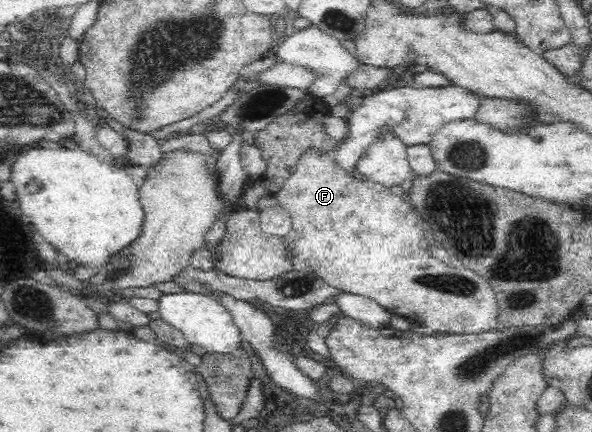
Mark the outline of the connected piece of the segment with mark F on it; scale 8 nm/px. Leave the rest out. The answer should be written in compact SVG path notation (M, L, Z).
M332 152L328 153L306 153L300 158L299 163L292 170L290 178L283 184L283 187L274 195L274 199L278 201L278 205L288 211L291 220L291 232L284 238L291 246L299 258L311 268L311 273L316 277L323 278L330 286L339 288L344 293L357 294L373 298L380 306L384 306L393 315L399 314L410 320L414 320L417 324L428 326L432 331L438 331L440 334L478 334L482 331L491 331L497 328L499 317L499 306L495 292L490 283L482 278L477 272L470 271L464 266L454 268L446 263L438 262L428 251L429 233L418 217L418 213L412 204L407 204L401 197L392 193L391 189L386 188L378 183L366 180L358 180L350 175L346 175L340 167L334 165Z

